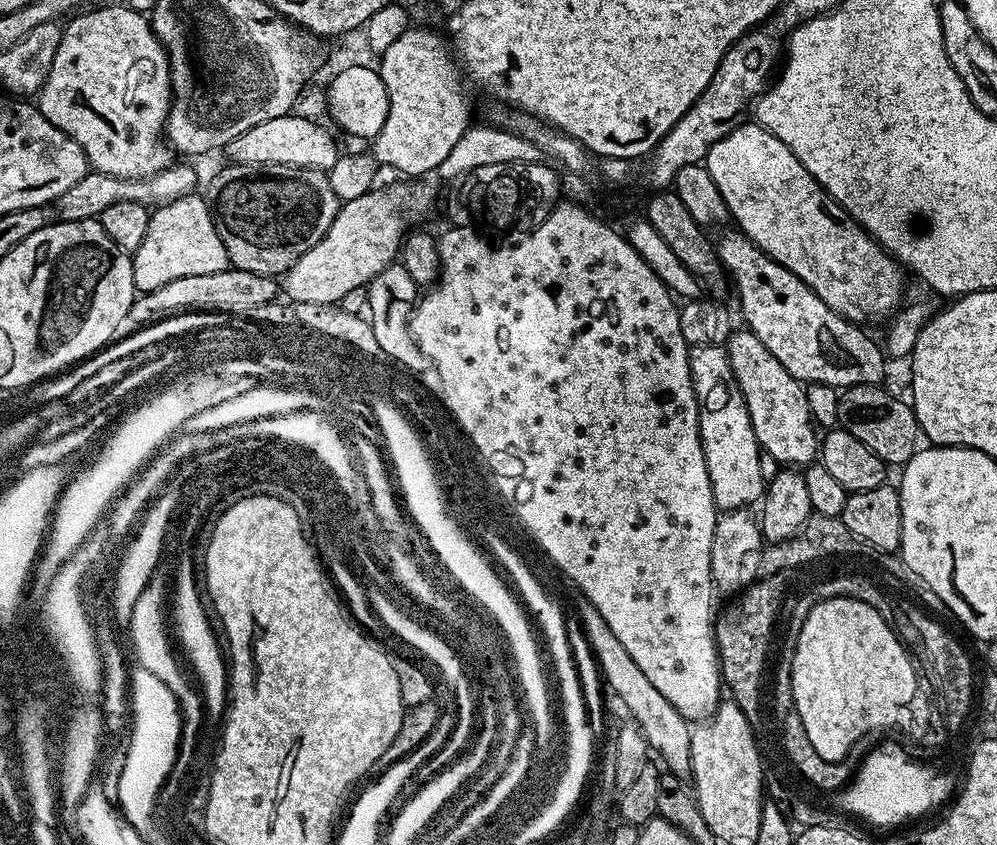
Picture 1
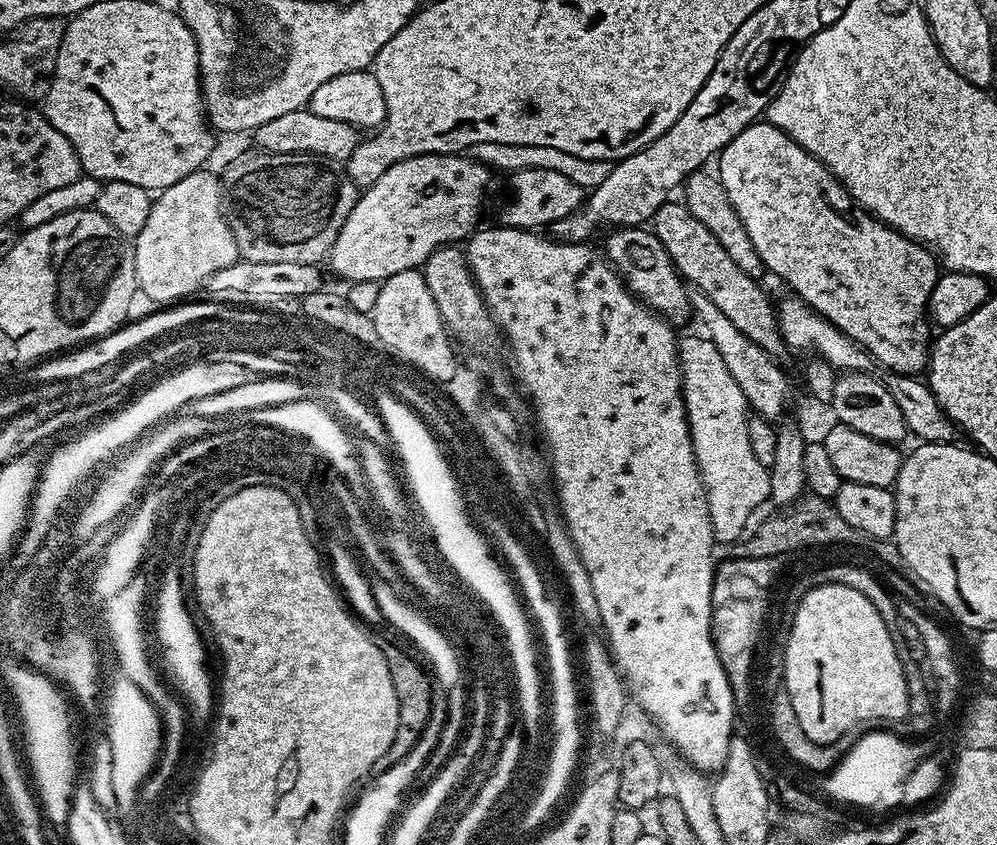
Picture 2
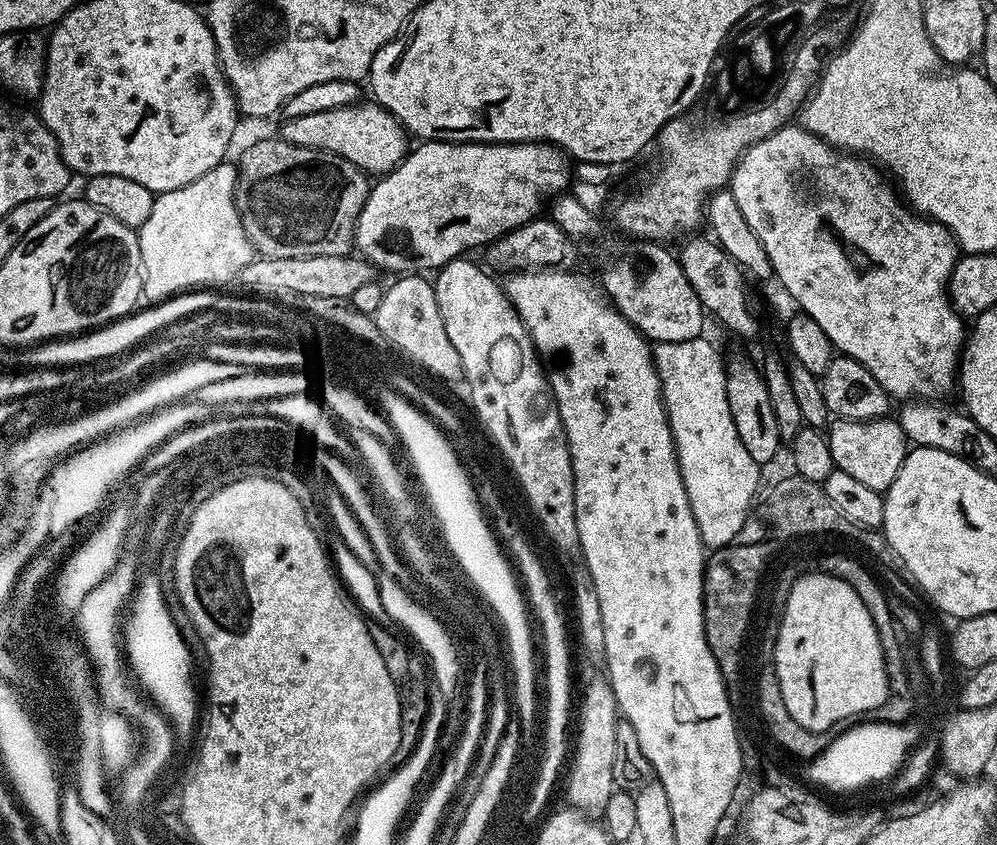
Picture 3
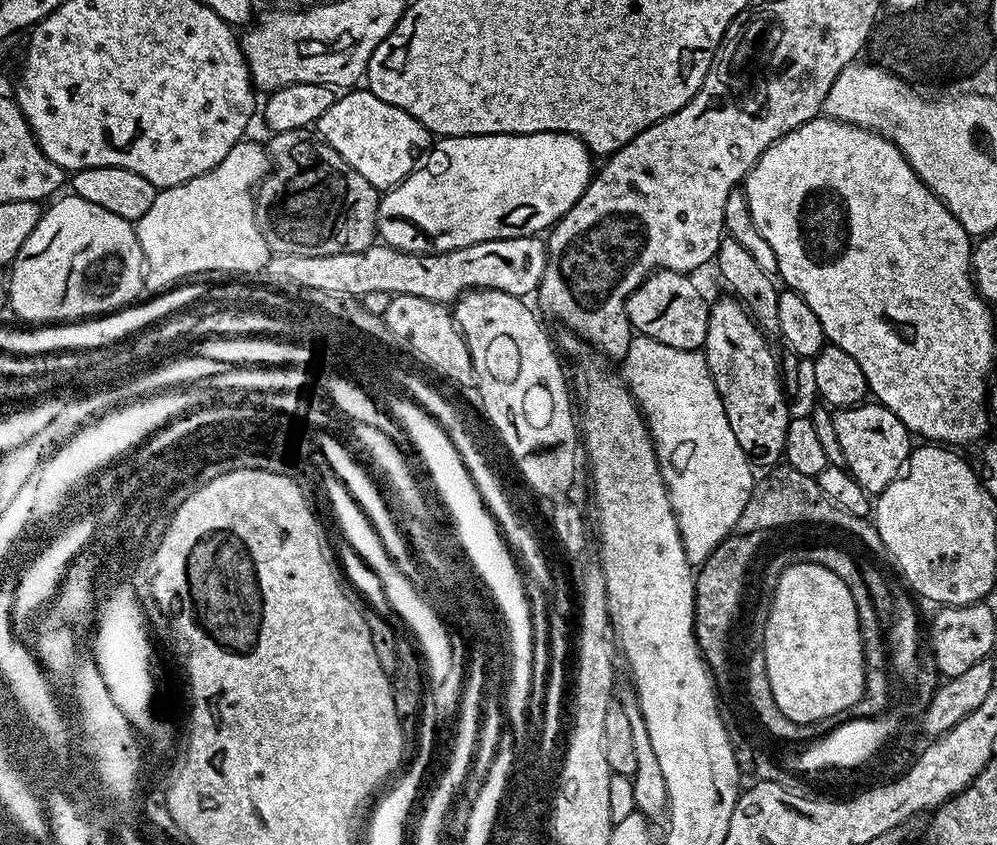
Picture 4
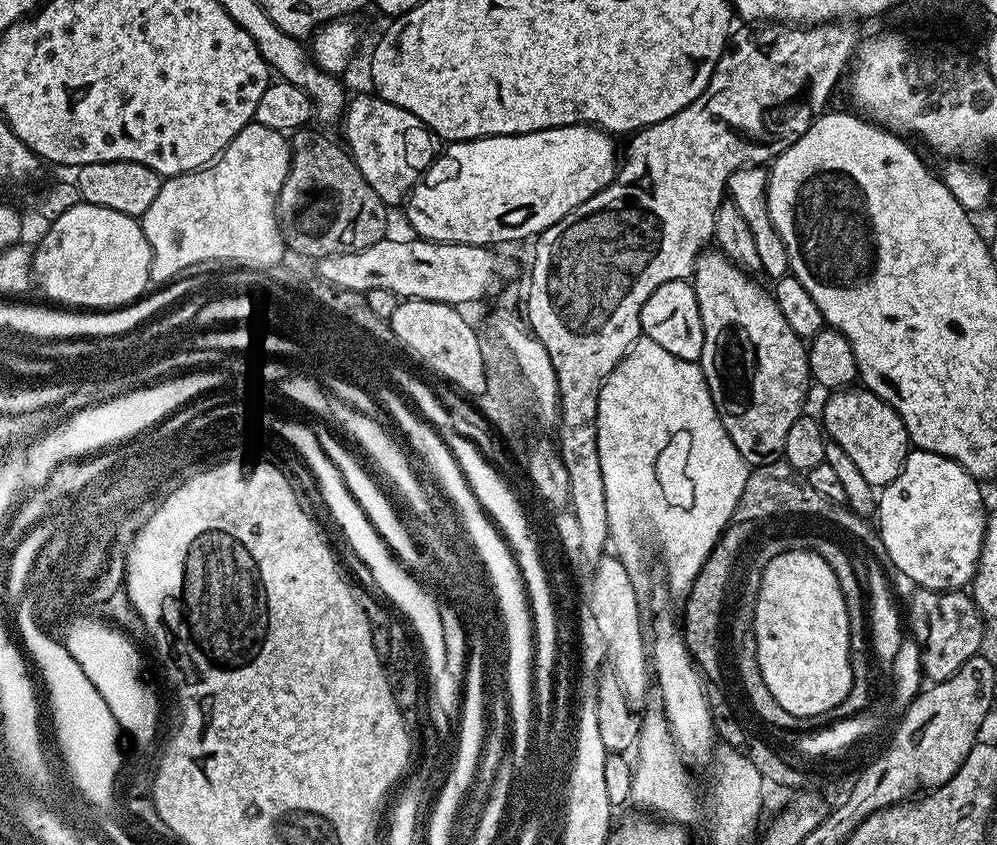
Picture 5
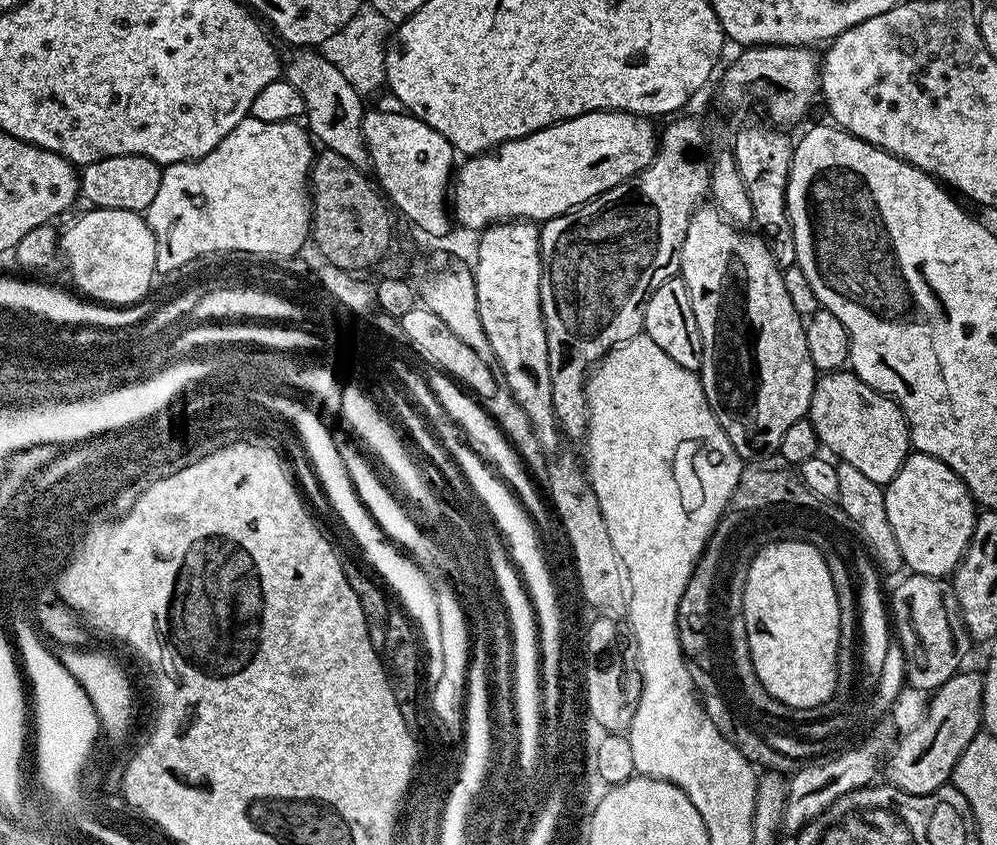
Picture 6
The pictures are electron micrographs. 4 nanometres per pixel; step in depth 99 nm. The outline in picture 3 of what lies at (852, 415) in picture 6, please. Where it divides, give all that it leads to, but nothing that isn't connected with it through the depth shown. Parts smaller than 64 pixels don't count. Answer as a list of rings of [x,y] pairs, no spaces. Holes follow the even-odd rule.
[[[836,418],[831,421],[826,435],[830,454],[836,463],[836,471],[851,474],[857,482],[863,482],[866,486],[870,486],[870,490],[878,490],[882,494],[887,492],[894,482],[902,462],[910,451],[908,438],[896,418],[879,420]]]

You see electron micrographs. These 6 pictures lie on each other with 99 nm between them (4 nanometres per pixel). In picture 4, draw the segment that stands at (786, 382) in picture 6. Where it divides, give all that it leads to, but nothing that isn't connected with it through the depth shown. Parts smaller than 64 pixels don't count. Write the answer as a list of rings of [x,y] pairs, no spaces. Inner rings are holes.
[[[727,299],[711,301],[702,351],[722,398],[726,418],[730,418],[730,430],[734,430],[734,438],[738,438],[738,446],[742,446],[749,460],[771,460],[776,466],[784,454],[786,426],[790,419],[778,356],[768,345],[769,337],[739,300]]]

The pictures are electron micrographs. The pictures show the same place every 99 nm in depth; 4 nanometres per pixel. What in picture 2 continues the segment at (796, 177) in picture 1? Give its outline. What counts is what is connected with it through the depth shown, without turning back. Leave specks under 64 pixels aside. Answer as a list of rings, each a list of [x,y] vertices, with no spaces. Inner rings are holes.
[[[757,122],[751,124],[746,130],[742,130],[742,134],[738,134],[738,138],[734,138],[720,151],[718,163],[720,163],[718,175],[722,186],[726,186],[726,194],[730,194],[730,202],[734,202],[734,210],[738,210],[738,218],[742,218],[742,226],[746,226],[746,234],[750,234],[750,242],[754,242],[754,250],[758,250],[765,269],[769,273],[773,272],[778,279],[785,280],[792,287],[789,289],[800,299],[805,300],[808,307],[815,310],[822,318],[830,321],[838,330],[842,330],[842,334],[849,336],[855,344],[859,344],[877,365],[881,364],[884,367],[882,369],[889,373],[900,373],[913,377],[923,373],[928,367],[928,353],[930,351],[930,335],[928,336],[930,324],[926,319],[926,309],[930,290],[934,290],[934,282],[942,274],[934,253],[923,244],[919,244],[917,240],[911,240],[900,232],[895,232],[890,225],[877,220],[871,212],[861,208],[852,199],[850,193],[844,189],[844,185],[836,179],[836,175],[821,160],[814,158],[802,146],[798,146],[798,142],[794,142],[794,138],[790,138],[781,128],[775,128],[773,124]]]

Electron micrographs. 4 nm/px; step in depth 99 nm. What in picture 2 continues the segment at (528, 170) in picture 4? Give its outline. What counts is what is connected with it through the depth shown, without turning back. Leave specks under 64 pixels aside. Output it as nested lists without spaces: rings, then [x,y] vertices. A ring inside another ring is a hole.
[[[426,154],[397,160],[394,166],[386,170],[386,174],[382,174],[382,178],[378,178],[378,182],[374,182],[357,195],[354,210],[350,210],[350,218],[346,218],[330,253],[333,270],[344,279],[344,282],[382,282],[394,274],[402,274],[402,270],[423,269],[434,250],[441,246],[452,246],[457,242],[467,241],[481,223],[480,203],[486,200],[486,193],[489,191],[488,175],[488,166],[464,154]]]

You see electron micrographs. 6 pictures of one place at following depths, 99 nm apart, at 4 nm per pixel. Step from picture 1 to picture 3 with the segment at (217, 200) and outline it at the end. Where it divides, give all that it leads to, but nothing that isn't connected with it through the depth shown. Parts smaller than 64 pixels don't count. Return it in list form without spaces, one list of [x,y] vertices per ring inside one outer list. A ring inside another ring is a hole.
[[[279,138],[256,140],[238,159],[236,209],[253,249],[261,257],[346,256],[356,243],[356,223],[368,200],[370,180],[358,166],[333,152],[314,150]]]

